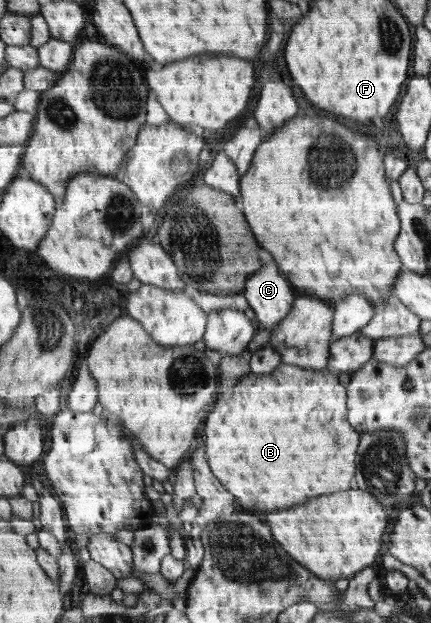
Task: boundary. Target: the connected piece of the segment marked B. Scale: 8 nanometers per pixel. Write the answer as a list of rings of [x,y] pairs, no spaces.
[[[282,363],[271,374],[252,372],[245,375],[238,385],[220,392],[205,423],[211,471],[242,507],[266,513],[304,503],[306,499],[324,493],[359,489],[356,455],[362,434],[349,422],[348,403],[347,387],[338,381],[337,371],[332,369],[315,370]]]

